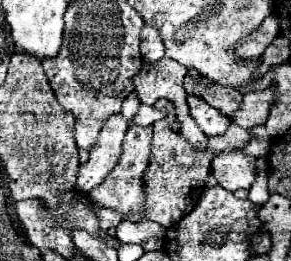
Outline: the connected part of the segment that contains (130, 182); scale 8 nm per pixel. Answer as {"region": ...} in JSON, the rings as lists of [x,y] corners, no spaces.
{"region":[[[132,125],[126,131],[124,143],[122,143],[122,155],[118,159],[118,165],[112,169],[112,173],[90,191],[90,199],[102,207],[114,209],[116,213],[124,215],[126,221],[140,223],[144,219],[146,209],[146,195],[144,195],[144,173],[150,165],[152,155],[152,127],[140,127]]]}

